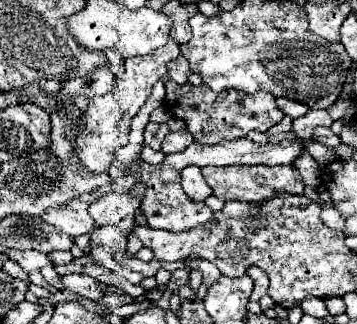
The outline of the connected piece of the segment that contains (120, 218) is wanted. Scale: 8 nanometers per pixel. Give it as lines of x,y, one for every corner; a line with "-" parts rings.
110,192
102,196
100,200
92,202
88,212
96,220
98,226
106,224
116,224
122,230
132,230
134,228
134,212
140,208
142,194
118,194

